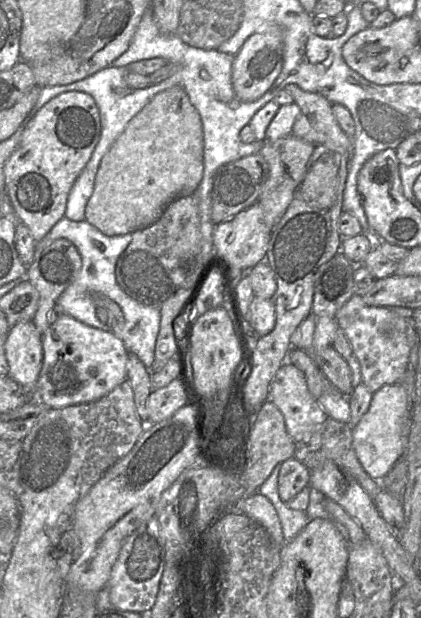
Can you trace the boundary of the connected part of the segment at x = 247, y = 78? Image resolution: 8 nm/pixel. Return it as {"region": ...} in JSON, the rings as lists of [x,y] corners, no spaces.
{"region":[[[265,30],[249,36],[235,54],[232,63],[231,83],[236,98],[243,102],[251,102],[262,96],[280,74],[283,54],[284,45],[280,30]]]}

